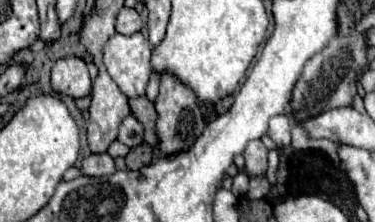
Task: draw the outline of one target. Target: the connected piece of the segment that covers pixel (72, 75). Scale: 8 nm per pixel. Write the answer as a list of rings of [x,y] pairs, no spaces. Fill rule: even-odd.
[[[81,57],[59,59],[51,69],[51,87],[69,97],[85,97],[91,91],[91,77]]]

